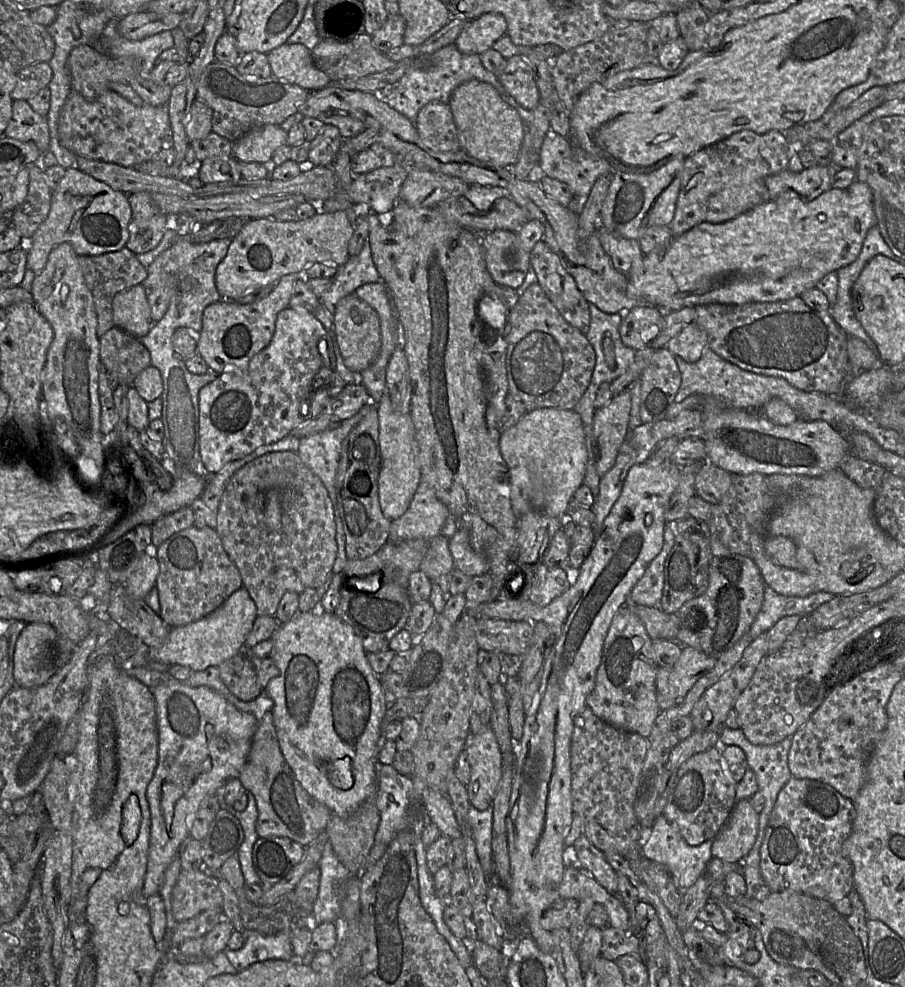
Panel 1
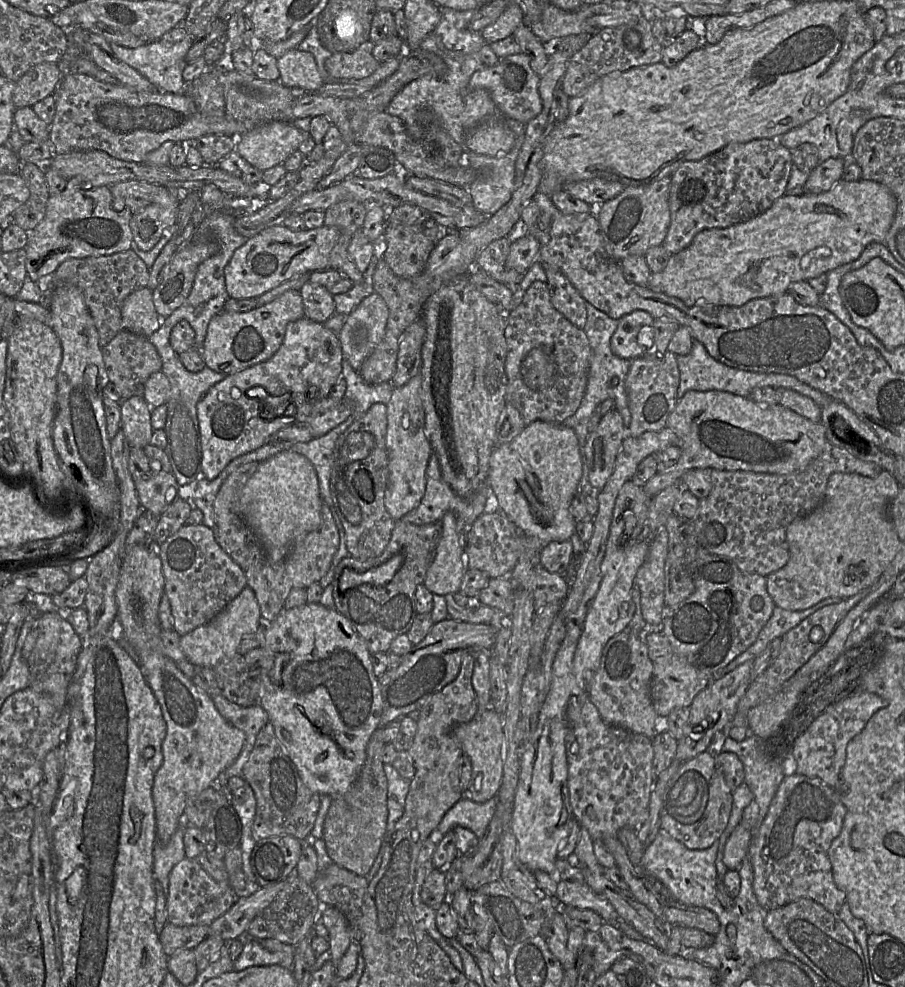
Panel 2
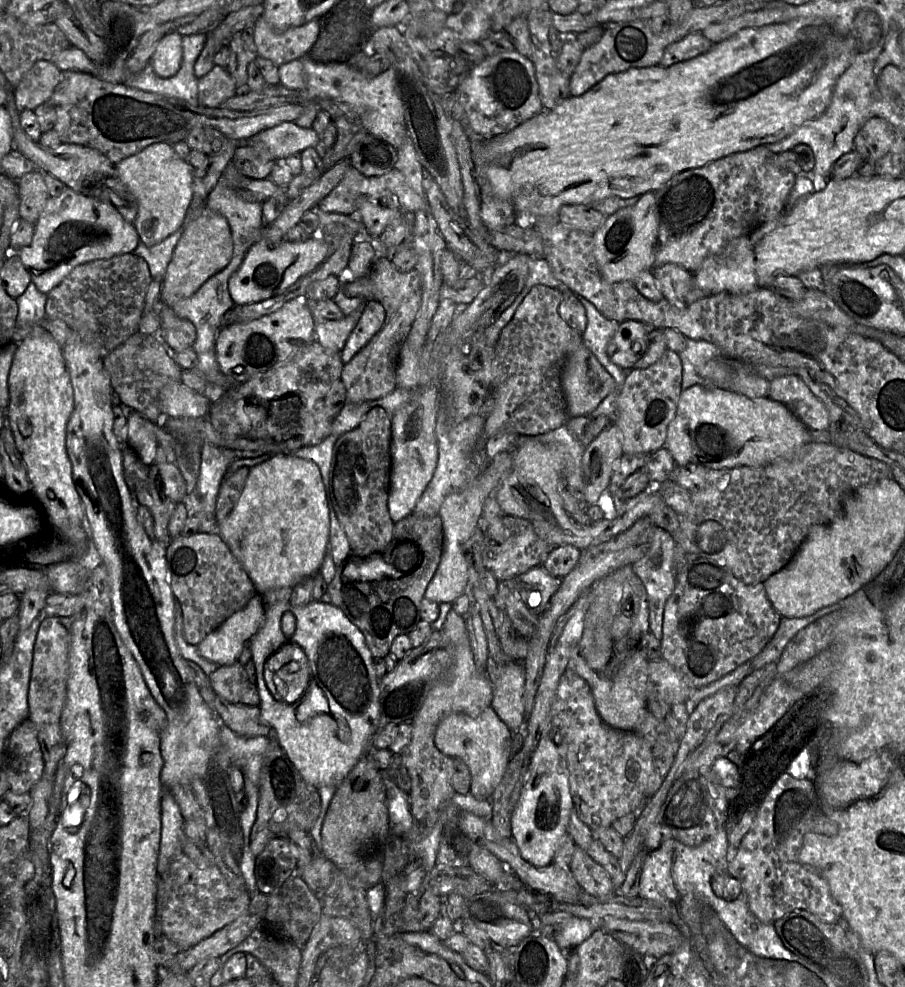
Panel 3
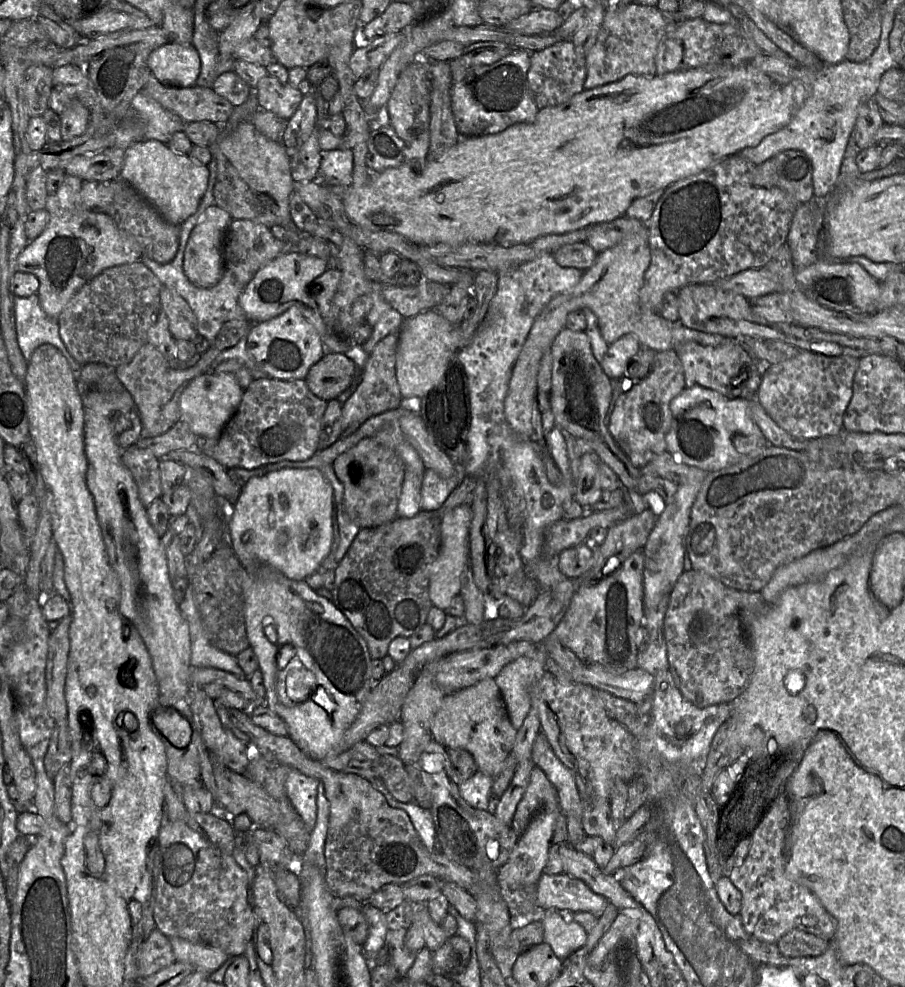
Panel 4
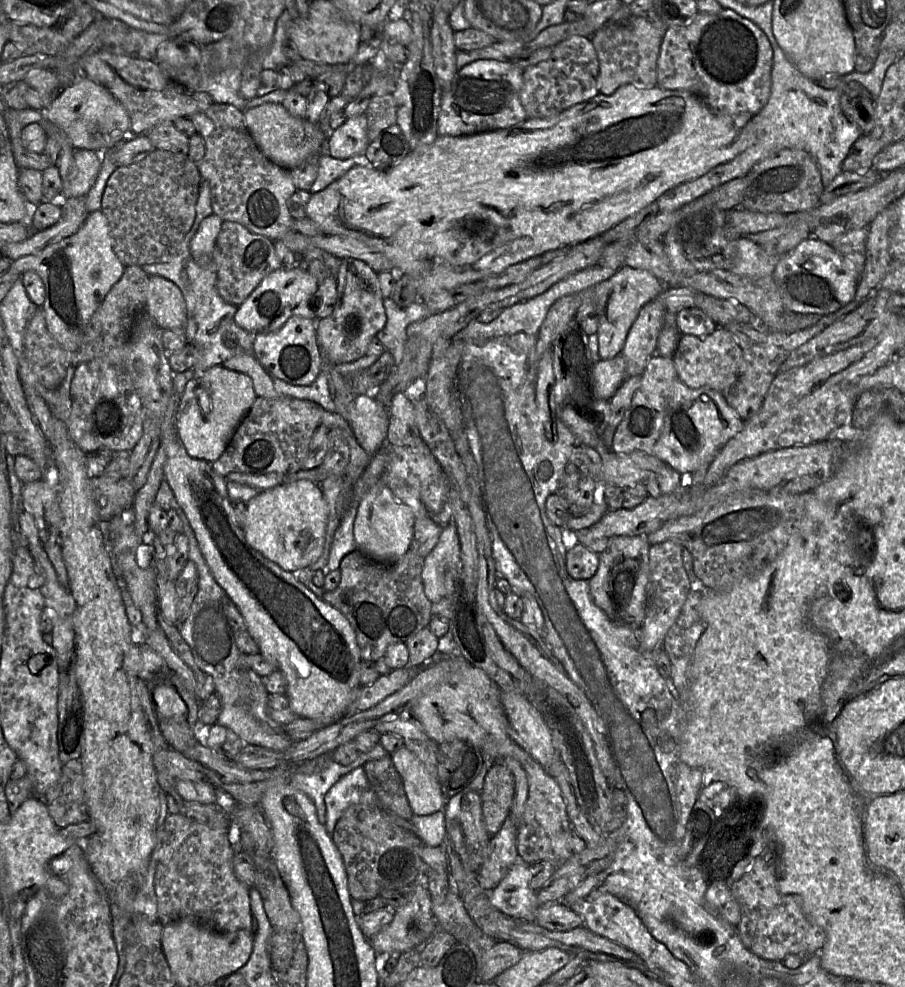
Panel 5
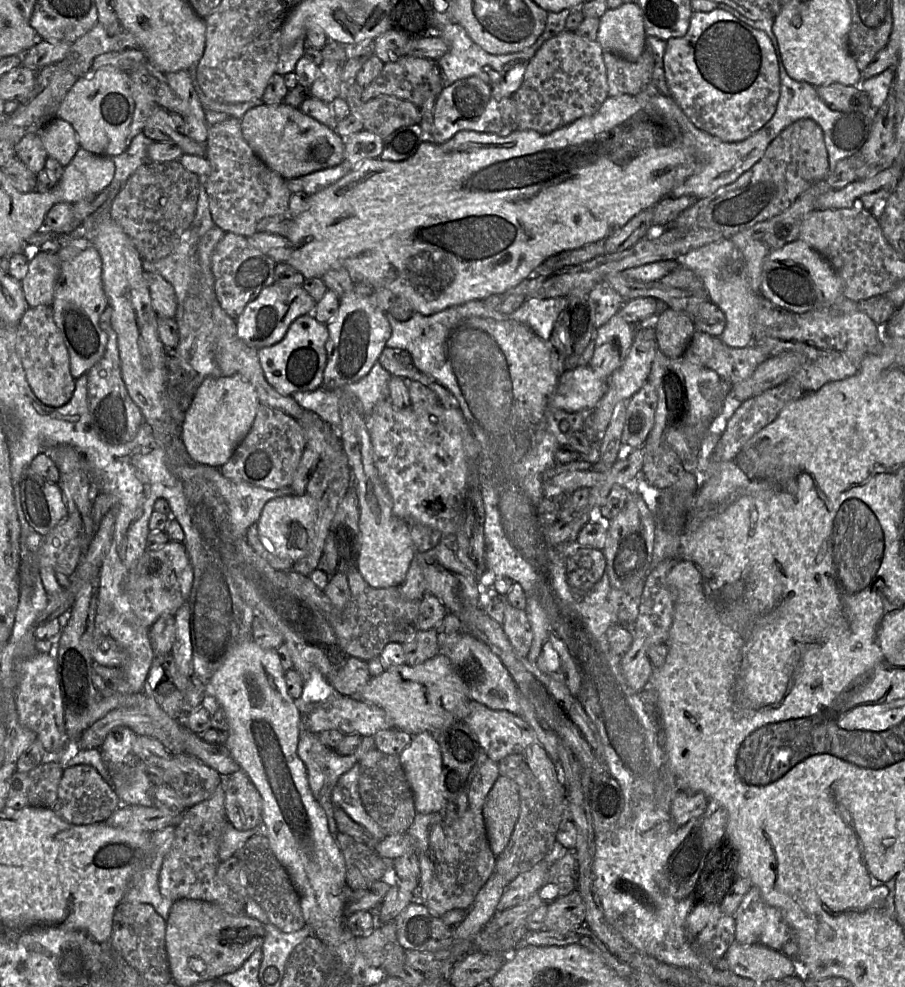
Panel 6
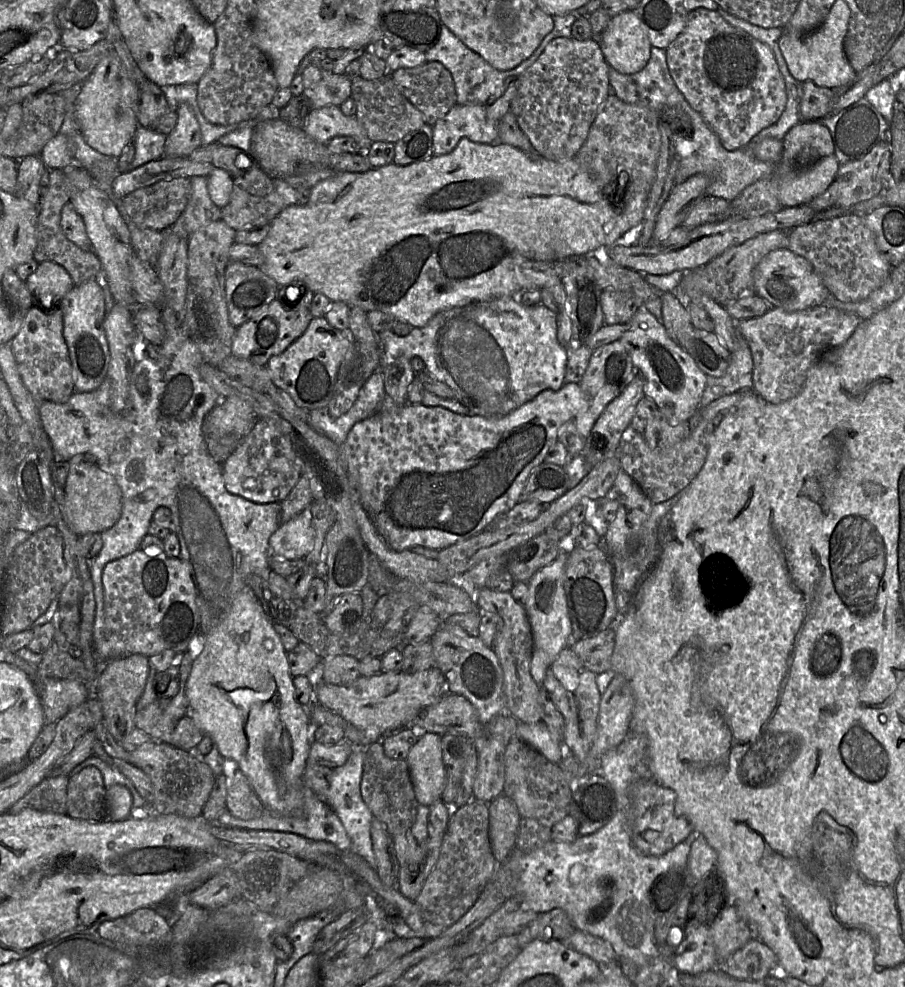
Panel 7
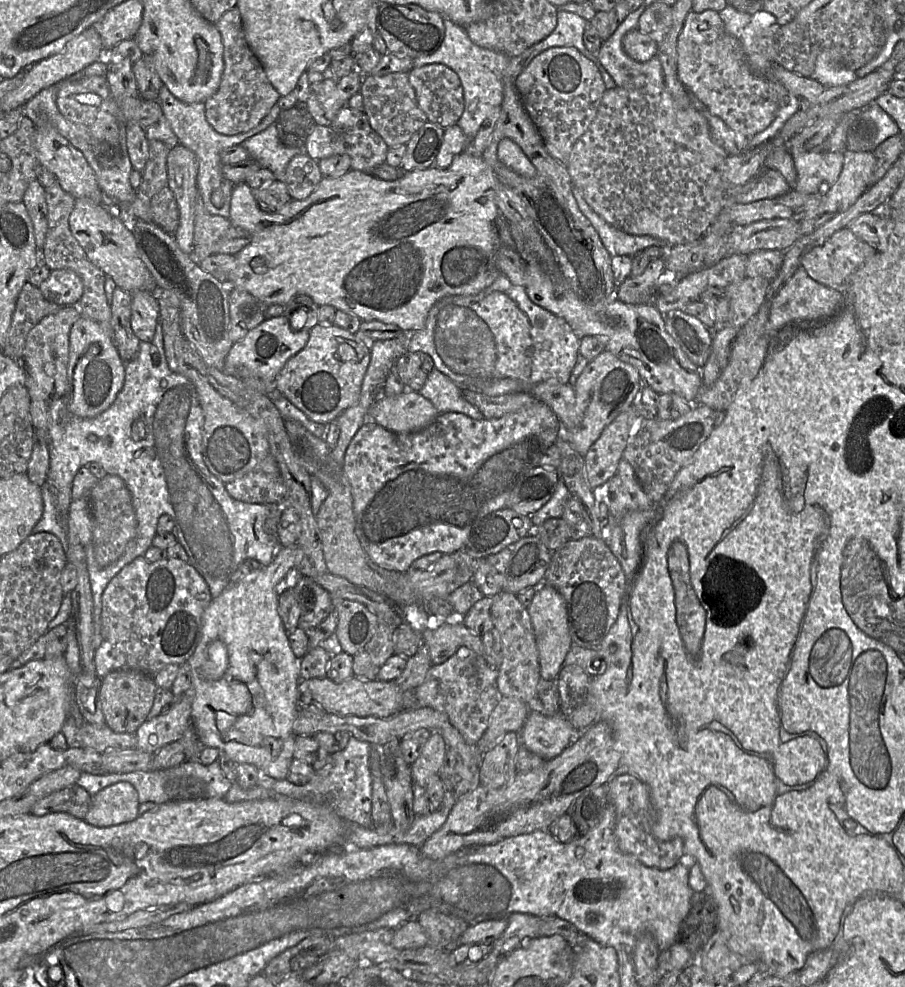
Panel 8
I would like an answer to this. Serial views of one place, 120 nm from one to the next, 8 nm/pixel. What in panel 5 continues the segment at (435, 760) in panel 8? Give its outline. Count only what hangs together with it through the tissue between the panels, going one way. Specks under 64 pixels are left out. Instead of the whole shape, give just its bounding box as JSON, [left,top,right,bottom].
[389,746,446,815]

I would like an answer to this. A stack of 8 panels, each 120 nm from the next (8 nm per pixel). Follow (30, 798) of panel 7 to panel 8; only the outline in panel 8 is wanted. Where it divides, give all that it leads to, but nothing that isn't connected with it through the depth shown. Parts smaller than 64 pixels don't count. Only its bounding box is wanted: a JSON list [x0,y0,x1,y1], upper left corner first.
[31,784,92,819]

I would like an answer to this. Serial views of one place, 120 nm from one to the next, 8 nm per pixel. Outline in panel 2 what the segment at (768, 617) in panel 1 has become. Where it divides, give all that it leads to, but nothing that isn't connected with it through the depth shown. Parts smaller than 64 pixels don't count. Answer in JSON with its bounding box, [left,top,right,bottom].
[711,597,845,681]

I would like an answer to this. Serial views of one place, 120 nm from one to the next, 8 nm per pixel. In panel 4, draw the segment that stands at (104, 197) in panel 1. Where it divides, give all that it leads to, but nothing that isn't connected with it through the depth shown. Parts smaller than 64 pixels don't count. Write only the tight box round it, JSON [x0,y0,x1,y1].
[16,175,142,320]

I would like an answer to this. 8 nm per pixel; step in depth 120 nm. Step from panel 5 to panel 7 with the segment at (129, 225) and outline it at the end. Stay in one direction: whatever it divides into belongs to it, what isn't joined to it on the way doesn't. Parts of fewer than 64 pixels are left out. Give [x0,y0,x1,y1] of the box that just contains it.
[119,177,191,231]

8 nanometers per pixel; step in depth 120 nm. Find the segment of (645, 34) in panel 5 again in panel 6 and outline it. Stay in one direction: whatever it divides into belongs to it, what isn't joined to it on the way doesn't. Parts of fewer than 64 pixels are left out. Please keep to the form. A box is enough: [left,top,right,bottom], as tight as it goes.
[603,42,654,96]

